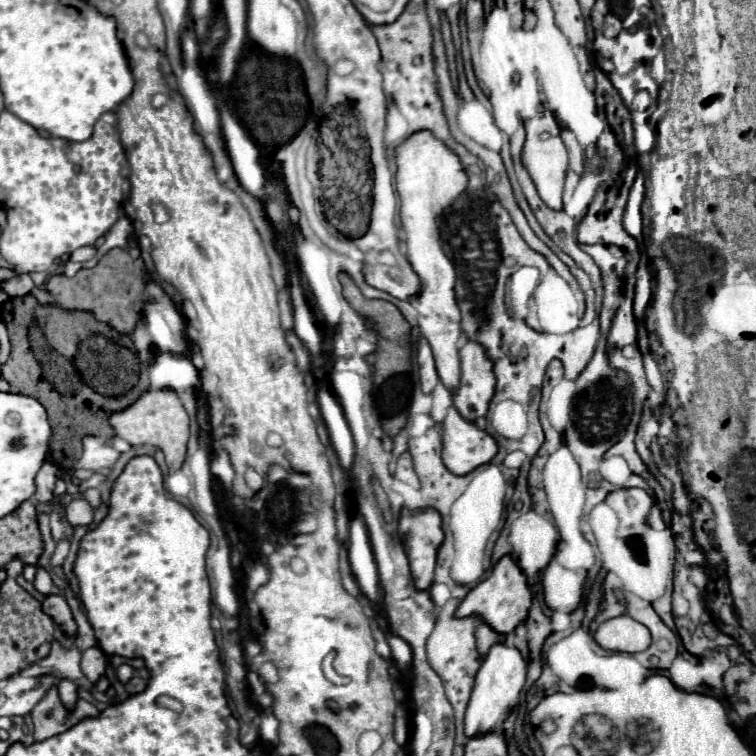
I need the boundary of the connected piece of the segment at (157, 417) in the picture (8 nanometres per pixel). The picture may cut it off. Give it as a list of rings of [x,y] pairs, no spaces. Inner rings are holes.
[[[148,390],[144,392],[132,406],[116,412],[110,416],[110,424],[116,436],[124,438],[132,446],[152,444],[160,448],[166,456],[166,464],[170,472],[178,470],[186,456],[186,442],[188,442],[188,414],[180,402],[180,398],[172,390]]]

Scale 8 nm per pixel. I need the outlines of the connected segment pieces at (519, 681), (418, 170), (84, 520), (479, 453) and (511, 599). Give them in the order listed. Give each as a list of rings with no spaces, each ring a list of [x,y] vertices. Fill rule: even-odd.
[[[494,644],[486,658],[482,660],[482,666],[476,674],[476,682],[472,688],[472,696],[466,708],[466,720],[464,720],[464,732],[466,738],[478,738],[494,732],[498,724],[502,724],[510,710],[518,704],[518,696],[522,692],[526,680],[526,660],[516,648],[508,648],[504,644]]]
[[[428,130],[420,134],[412,134],[406,142],[402,142],[396,148],[396,190],[400,194],[400,218],[402,228],[406,232],[406,254],[408,262],[412,264],[414,272],[420,278],[420,294],[410,298],[410,304],[418,312],[418,326],[422,336],[430,342],[436,372],[440,376],[440,382],[444,388],[454,392],[460,386],[460,358],[458,358],[458,346],[460,346],[460,310],[456,306],[454,296],[454,282],[456,282],[456,270],[448,256],[444,254],[440,246],[440,214],[444,208],[448,208],[458,194],[464,192],[468,176],[456,158],[444,142],[432,138]]]
[[[76,498],[66,506],[66,520],[72,526],[90,524],[92,522],[92,506],[84,498]]]
[[[454,406],[442,422],[442,434],[444,466],[456,476],[470,474],[478,466],[488,464],[498,452],[496,440],[476,424],[464,422]]]
[[[504,556],[492,568],[492,574],[486,580],[482,580],[476,588],[472,588],[468,592],[468,596],[460,602],[460,606],[456,610],[456,618],[478,616],[494,632],[510,634],[510,632],[514,632],[516,626],[526,622],[530,604],[532,604],[532,594],[530,594],[530,590],[526,586],[526,576],[522,574],[522,570],[516,566],[516,562],[510,556]]]

